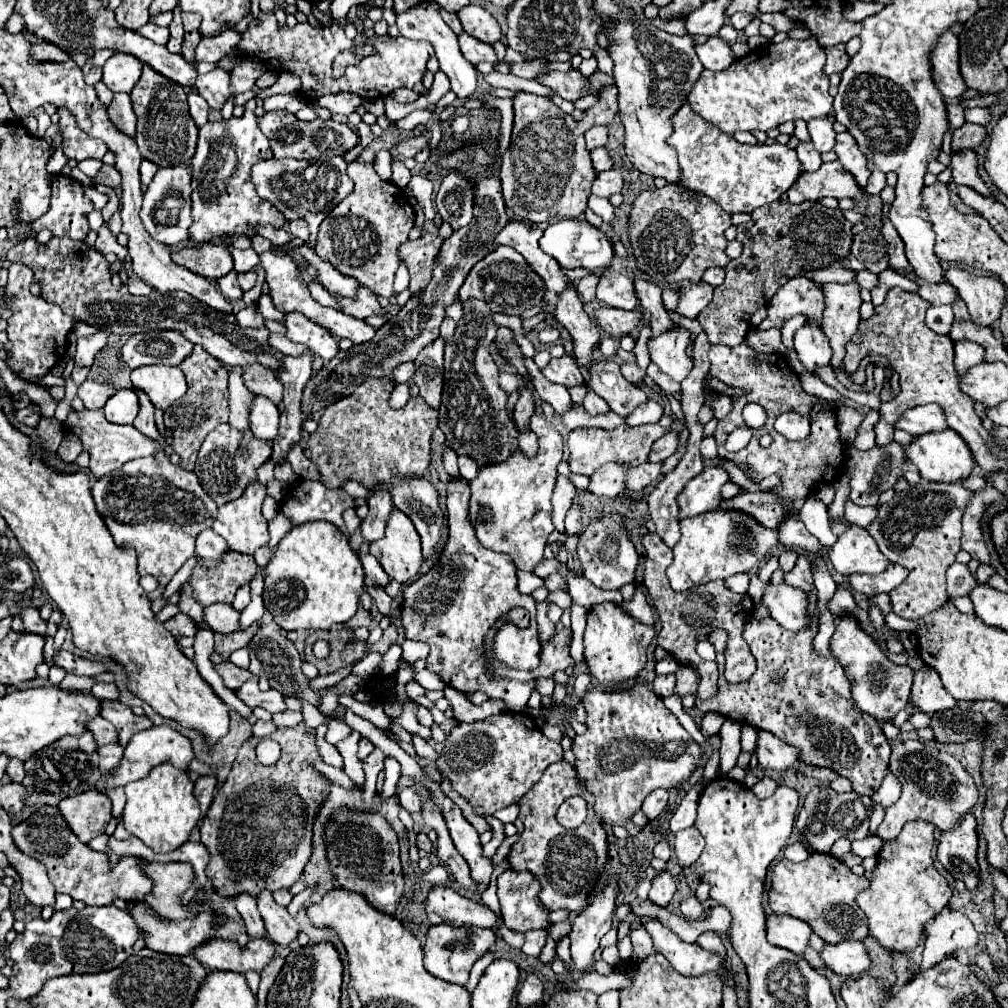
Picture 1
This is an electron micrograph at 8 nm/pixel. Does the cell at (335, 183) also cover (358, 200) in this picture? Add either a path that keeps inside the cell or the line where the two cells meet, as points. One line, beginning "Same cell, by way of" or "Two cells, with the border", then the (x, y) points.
Two cells, with the border (318, 230), (322, 220), (348, 194), (351, 194), (354, 189), (354, 183), (346, 172), (347, 164)

